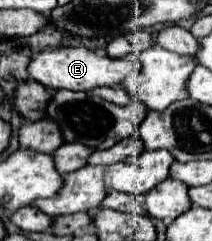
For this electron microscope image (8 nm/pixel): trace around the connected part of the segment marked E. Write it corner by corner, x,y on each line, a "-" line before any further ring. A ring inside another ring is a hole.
80,46
80,48
56,48
44,50
36,54
28,66
28,74
32,80
44,84
50,90
94,90
100,86
116,86
122,84
130,72
138,72
140,64
136,58
108,58
98,56
96,52

